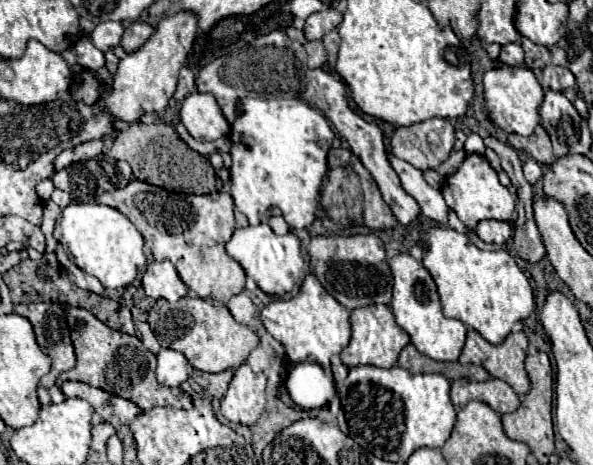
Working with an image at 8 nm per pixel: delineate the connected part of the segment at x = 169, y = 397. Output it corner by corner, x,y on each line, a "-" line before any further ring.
66,304
64,312
70,326
70,338
76,350
76,366
68,372
62,372
60,382
66,382
66,380
86,382
94,388
106,390
110,394
116,394
120,398
134,402
144,412
156,406
172,406
172,408
184,410
193,406
192,399
180,387
158,384
154,374
156,356
136,336
108,328
92,312
84,308
74,308

